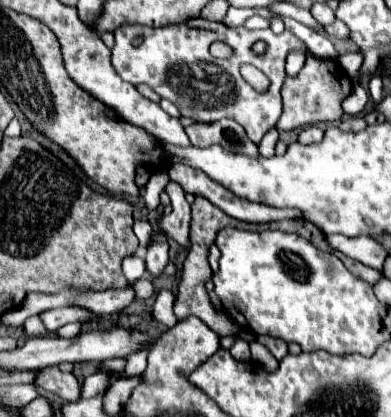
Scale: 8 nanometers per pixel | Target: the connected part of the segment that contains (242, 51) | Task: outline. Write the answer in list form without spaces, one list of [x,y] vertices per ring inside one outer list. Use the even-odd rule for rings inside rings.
[[[187,19],[187,21],[183,21],[183,23],[165,25],[165,27],[147,27],[147,25],[137,25],[137,23],[129,25],[129,23],[127,23],[127,25],[117,27],[117,31],[115,31],[115,47],[113,47],[113,51],[111,51],[111,65],[113,65],[113,69],[117,71],[117,75],[119,75],[125,83],[131,83],[131,85],[135,85],[135,87],[141,85],[141,83],[145,83],[145,85],[149,85],[161,99],[169,99],[171,103],[175,103],[175,105],[179,107],[179,111],[181,111],[183,117],[191,117],[191,119],[195,119],[195,121],[199,121],[199,123],[213,123],[213,121],[219,121],[219,119],[225,119],[225,117],[227,117],[227,119],[233,119],[233,121],[237,121],[237,123],[247,131],[247,137],[249,137],[253,143],[259,143],[259,141],[263,139],[263,135],[265,135],[267,131],[271,131],[271,129],[275,127],[275,123],[279,121],[279,117],[281,117],[281,109],[283,109],[283,103],[281,103],[281,85],[283,85],[283,79],[285,79],[285,57],[287,57],[287,53],[289,53],[291,49],[299,49],[299,47],[303,47],[303,49],[307,51],[305,43],[303,43],[301,39],[297,39],[297,37],[295,37],[293,33],[289,33],[289,31],[283,31],[281,35],[275,35],[271,29],[259,29],[259,31],[249,31],[249,29],[245,29],[245,27],[231,29],[231,27],[225,27],[223,23],[213,23],[213,21],[207,21],[207,19]],[[139,35],[143,35],[141,45],[133,45],[133,41],[135,41]],[[215,39],[221,39],[223,43],[227,43],[227,45],[233,49],[233,55],[227,57],[227,59],[215,59],[215,57],[211,57],[209,47],[211,47],[211,43],[213,43]],[[257,41],[267,43],[267,51],[265,51],[263,55],[253,55],[253,53],[251,53],[251,47],[253,47],[253,43],[257,43]],[[245,63],[257,67],[259,71],[263,71],[263,73],[269,77],[271,85],[269,85],[269,89],[267,89],[265,93],[257,93],[257,91],[241,77],[239,69],[241,69],[241,65],[245,65]]]

